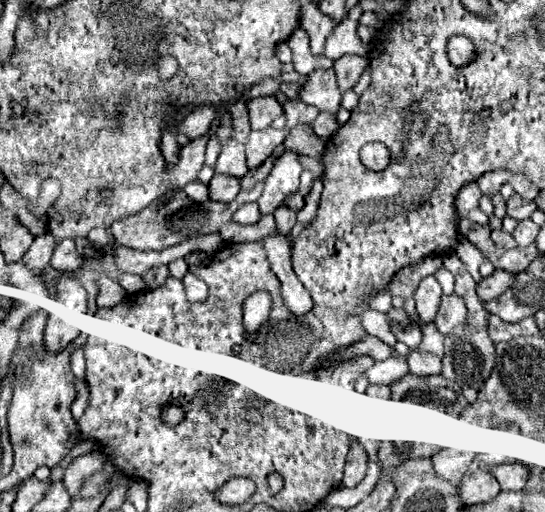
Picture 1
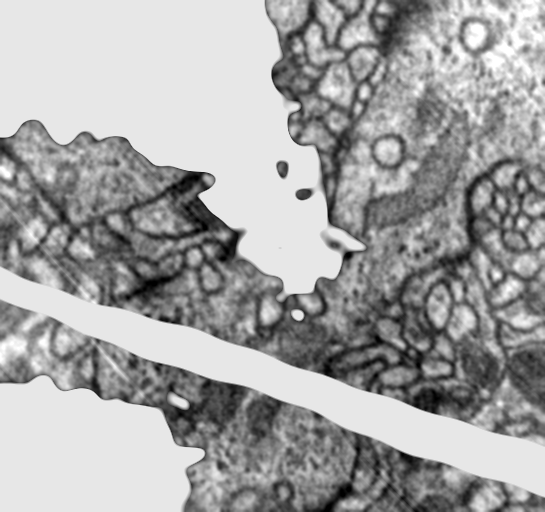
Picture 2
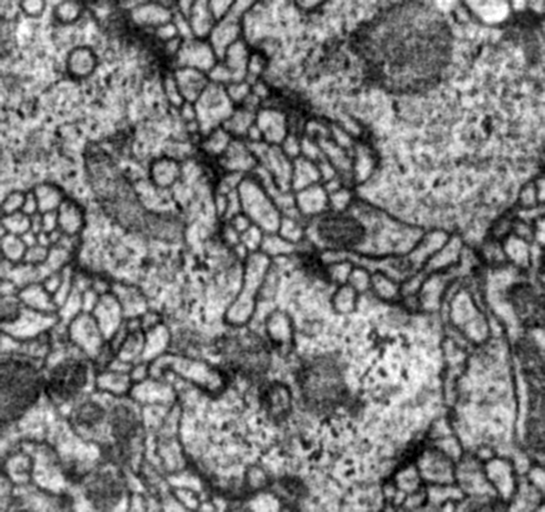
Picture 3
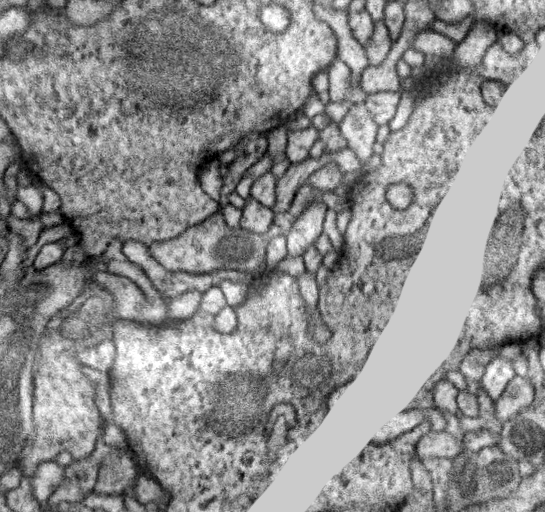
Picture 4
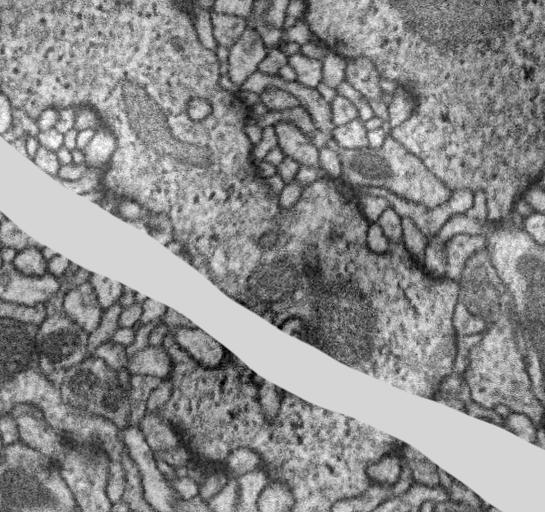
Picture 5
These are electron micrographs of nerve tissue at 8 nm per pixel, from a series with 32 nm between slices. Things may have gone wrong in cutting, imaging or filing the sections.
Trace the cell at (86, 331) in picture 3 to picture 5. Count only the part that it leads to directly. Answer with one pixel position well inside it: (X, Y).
(79, 303)

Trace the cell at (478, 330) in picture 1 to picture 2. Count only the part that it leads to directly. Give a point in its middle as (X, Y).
(481, 361)

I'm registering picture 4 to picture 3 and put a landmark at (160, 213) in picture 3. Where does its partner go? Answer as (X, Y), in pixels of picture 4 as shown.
(399, 235)

